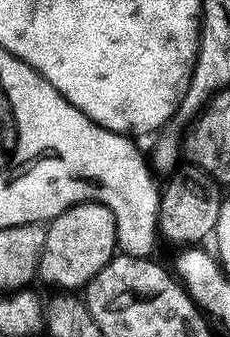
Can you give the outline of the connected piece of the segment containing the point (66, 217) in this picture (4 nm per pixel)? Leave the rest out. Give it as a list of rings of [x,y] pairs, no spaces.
[[[82,202],[51,219],[46,229],[38,276],[64,290],[85,287],[116,254],[118,225],[115,214],[100,202]]]

